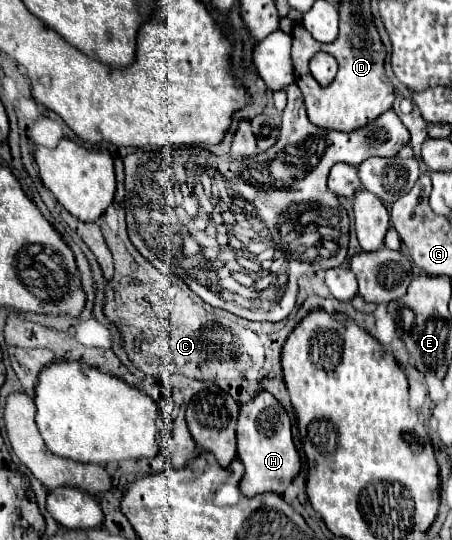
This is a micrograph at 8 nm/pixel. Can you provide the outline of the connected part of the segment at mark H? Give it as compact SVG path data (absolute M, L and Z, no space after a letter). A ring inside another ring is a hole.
M261 391L251 401L241 405L237 421L237 455L245 465L245 475L239 483L239 489L247 497L267 491L281 495L291 479L299 473L301 459L293 445L289 415L271 393Z

